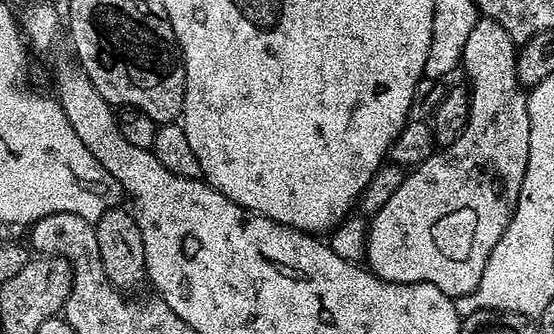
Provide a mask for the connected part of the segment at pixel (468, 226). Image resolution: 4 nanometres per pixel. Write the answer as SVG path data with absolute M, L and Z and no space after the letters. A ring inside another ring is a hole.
M483 16L477 17L474 29L470 32L469 39L466 40L462 71L464 70L465 76L472 82L496 83L493 86L486 87L485 90L478 91L477 94L473 93L471 95L468 104L468 123L466 128L449 146L437 149L425 162L411 167L405 173L402 184L398 187L398 192L394 192L394 196L390 196L390 200L386 200L386 204L382 204L382 208L378 208L378 212L371 215L370 221L367 223L368 243L364 249L364 258L366 259L367 269L378 275L382 280L397 282L398 284L414 284L415 282L434 284L434 288L446 292L448 297L453 300L462 297L463 294L474 292L474 288L478 288L478 280L482 280L482 272L486 272L486 260L490 260L490 252L494 252L494 244L498 244L498 240L502 240L502 232L506 232L506 224L510 224L510 220L514 216L514 208L518 204L518 192L522 188L522 176L526 176L526 164L530 156L528 95L525 87L521 86L517 81L517 53L517 43L510 36L510 32L506 32L506 28L502 28L502 24L498 24L498 20L490 20Z

